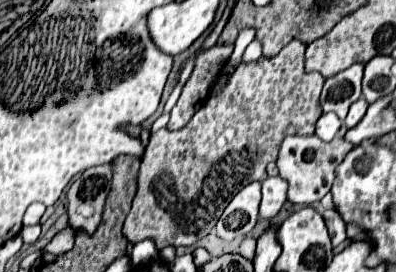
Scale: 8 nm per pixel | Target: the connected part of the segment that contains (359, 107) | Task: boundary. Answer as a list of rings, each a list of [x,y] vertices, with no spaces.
[[[361,97],[361,99],[357,99],[357,101],[351,105],[349,115],[345,117],[345,125],[347,125],[347,129],[355,127],[355,125],[363,119],[363,113],[367,111],[367,107],[369,107],[369,103],[367,103],[363,97]]]

